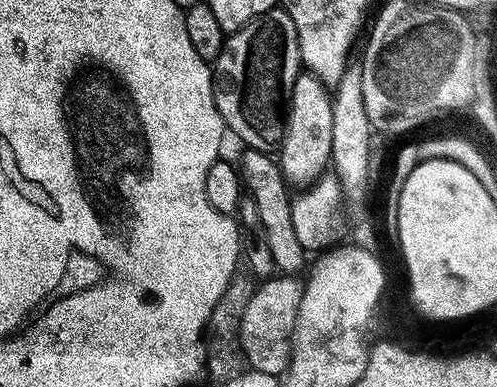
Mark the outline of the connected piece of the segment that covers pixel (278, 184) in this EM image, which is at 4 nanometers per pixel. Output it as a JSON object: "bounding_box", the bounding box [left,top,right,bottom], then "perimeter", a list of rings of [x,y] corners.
{"bounding_box":[241,149,305,275],"perimeter":[[[248,149],[243,151],[243,165],[241,164],[241,175],[244,179],[244,188],[253,202],[257,215],[259,216],[258,228],[267,237],[269,251],[273,251],[273,263],[276,270],[283,275],[298,274],[298,269],[303,265],[305,250],[297,239],[297,230],[293,228],[293,211],[291,210],[292,194],[287,194],[285,175],[280,164],[268,153],[259,149]]]}

